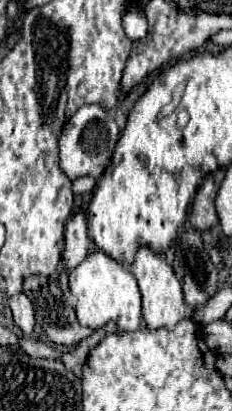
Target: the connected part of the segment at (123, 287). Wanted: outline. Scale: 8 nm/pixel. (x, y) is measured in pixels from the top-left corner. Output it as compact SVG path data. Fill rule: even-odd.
M93 251L79 267L69 273L69 289L77 297L77 321L85 327L99 329L113 321L121 331L135 331L141 327L141 293L135 275L103 251Z

